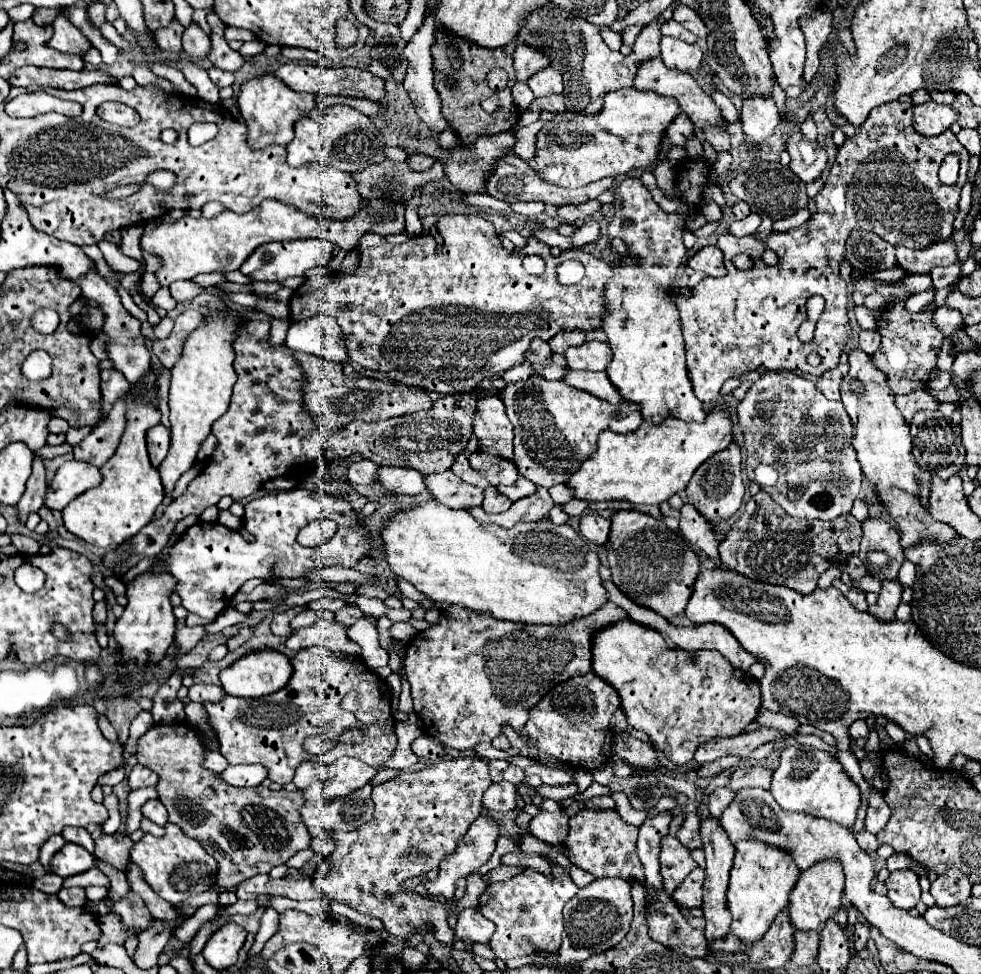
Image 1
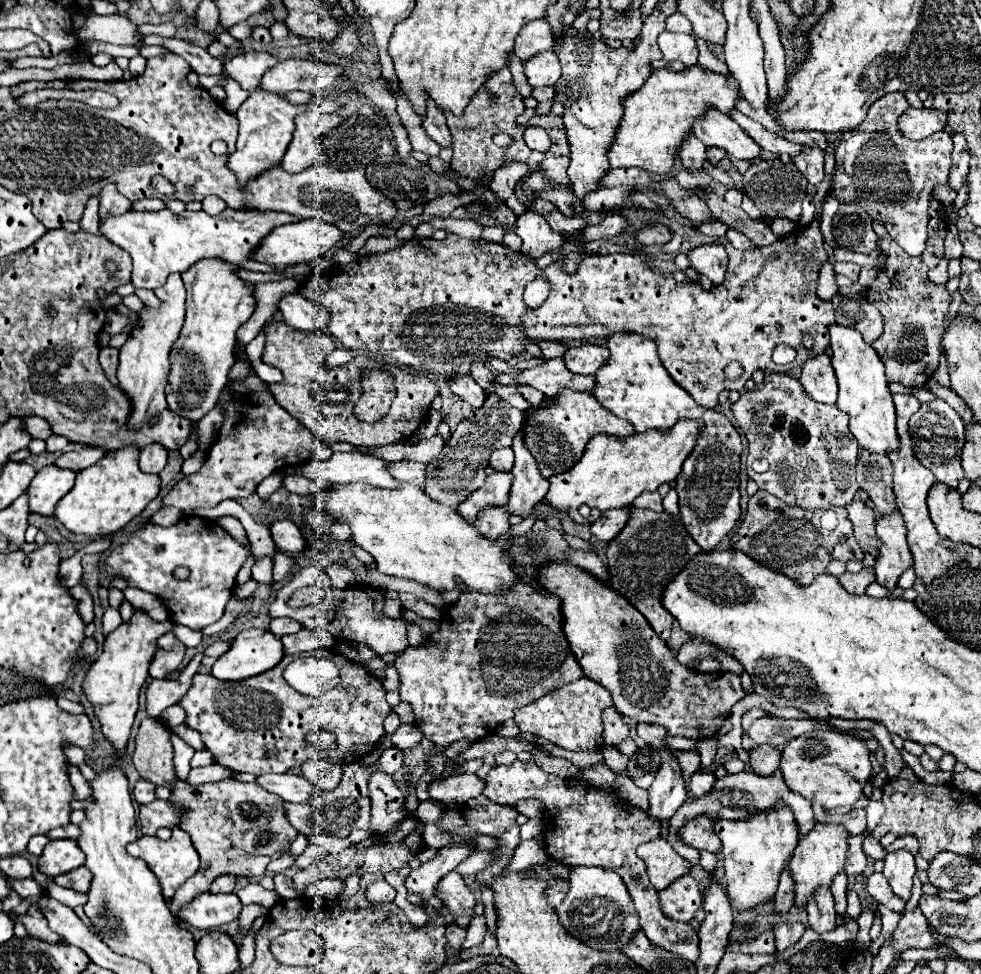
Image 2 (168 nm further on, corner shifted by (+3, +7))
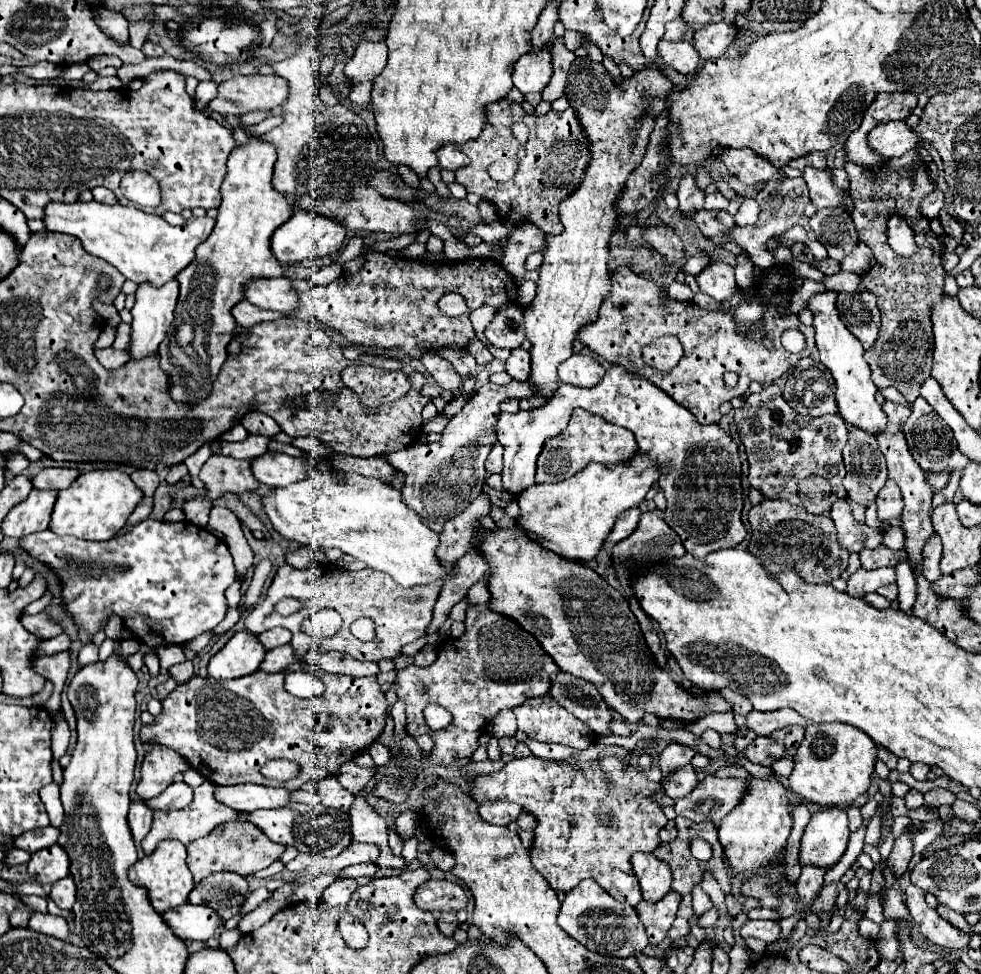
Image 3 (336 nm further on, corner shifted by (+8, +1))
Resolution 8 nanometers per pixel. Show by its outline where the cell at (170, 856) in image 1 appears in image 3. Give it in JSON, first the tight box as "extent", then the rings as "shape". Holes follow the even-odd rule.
{"extent":[130,840,194,914],"shape":[[[162,840],[152,854],[144,856],[142,860],[138,860],[136,864],[130,866],[130,880],[138,886],[148,888],[150,902],[152,902],[154,910],[160,914],[184,904],[188,900],[190,890],[194,888],[192,874],[186,866],[186,846],[178,840]]]}

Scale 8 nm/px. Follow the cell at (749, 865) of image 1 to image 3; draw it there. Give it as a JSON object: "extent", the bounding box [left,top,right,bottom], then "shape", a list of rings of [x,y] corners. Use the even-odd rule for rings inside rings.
{"extent":[718,778,792,878],"shape":[[[750,778],[750,794],[720,822],[718,838],[728,860],[728,868],[742,878],[750,878],[760,868],[766,868],[784,850],[792,832],[792,816],[788,810],[786,788],[778,780]]]}

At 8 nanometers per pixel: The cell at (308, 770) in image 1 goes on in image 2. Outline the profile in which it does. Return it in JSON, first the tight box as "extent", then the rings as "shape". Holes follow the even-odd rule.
{"extent":[301,760,341,790],"shape":[[[307,760],[301,766],[305,778],[319,790],[335,790],[341,782],[341,766],[327,760]]]}

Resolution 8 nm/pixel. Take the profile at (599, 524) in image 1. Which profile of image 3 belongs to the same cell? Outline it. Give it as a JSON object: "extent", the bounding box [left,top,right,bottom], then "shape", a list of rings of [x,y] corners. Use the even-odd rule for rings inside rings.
{"extent":[606,508,642,544],"shape":[[[630,508],[630,510],[622,512],[622,514],[618,516],[612,532],[608,534],[606,542],[614,542],[614,544],[616,544],[616,542],[628,538],[628,534],[634,532],[634,528],[636,528],[636,524],[638,524],[638,520],[640,520],[640,514],[642,514],[642,512],[640,512],[638,508]]]}

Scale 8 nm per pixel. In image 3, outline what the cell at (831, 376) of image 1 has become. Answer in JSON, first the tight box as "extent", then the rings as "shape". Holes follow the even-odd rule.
{"extent":[784,358,836,416],"shape":[[[800,358],[788,372],[784,398],[798,414],[824,416],[836,414],[834,378],[830,370],[816,358]]]}

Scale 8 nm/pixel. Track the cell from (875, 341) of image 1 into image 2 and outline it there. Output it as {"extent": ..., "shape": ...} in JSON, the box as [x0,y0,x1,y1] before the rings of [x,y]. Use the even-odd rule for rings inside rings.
{"extent":[833,296,883,344],"shape":[[[833,296],[837,324],[855,328],[861,332],[867,344],[875,342],[883,334],[883,316],[879,310],[865,300],[865,296]]]}

